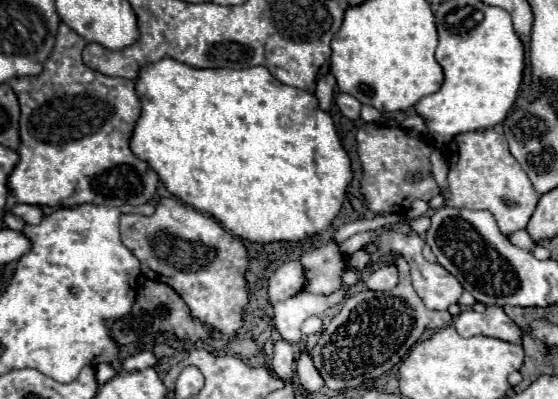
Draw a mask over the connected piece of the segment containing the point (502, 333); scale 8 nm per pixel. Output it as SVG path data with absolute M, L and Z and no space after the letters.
M496 305L488 307L484 313L476 313L474 309L462 311L454 319L454 327L462 337L486 335L486 337L498 337L510 343L520 343L520 337L522 337L522 331Z

